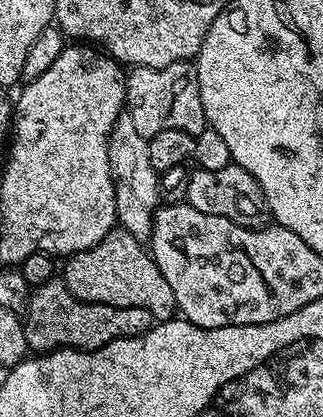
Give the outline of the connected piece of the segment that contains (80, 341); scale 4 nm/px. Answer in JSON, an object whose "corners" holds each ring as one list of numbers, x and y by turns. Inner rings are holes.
{"corners":[[58,278,50,279,32,290,22,321,25,341,35,353,57,351,60,347,71,347,74,351,96,351,118,339,143,335,157,322,149,309,81,301,73,297,73,293,69,293,67,286]]}

